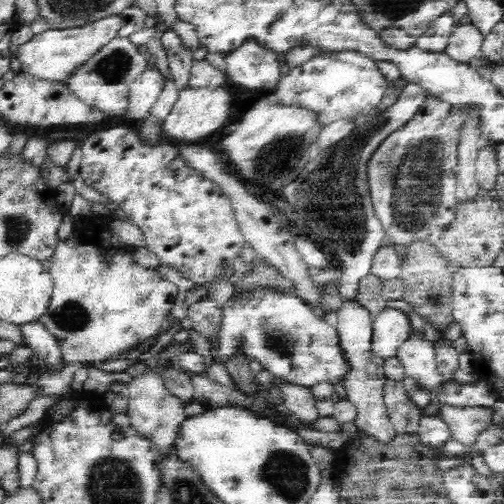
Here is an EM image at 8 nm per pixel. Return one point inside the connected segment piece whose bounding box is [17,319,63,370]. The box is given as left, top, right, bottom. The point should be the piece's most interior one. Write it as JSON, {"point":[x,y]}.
{"point":[33,333]}

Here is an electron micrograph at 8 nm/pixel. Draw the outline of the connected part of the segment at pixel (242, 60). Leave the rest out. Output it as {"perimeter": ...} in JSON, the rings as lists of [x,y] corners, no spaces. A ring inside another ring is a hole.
{"perimeter":[[[255,41],[230,51],[226,58],[226,78],[246,90],[272,94],[280,82],[278,56]]]}

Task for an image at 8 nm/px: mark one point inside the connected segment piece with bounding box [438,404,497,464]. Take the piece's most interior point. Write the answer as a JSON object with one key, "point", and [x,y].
{"point":[465,423]}

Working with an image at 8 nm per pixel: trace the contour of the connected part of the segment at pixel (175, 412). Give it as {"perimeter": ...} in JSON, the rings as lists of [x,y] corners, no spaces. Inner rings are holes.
{"perimeter":[[[144,372],[137,376],[136,382],[132,384],[126,391],[128,407],[126,410],[127,417],[131,427],[144,438],[155,442],[160,455],[162,452],[168,452],[170,445],[178,437],[182,422],[187,420],[184,406],[179,398],[172,396],[163,385],[161,375],[158,373]]]}

